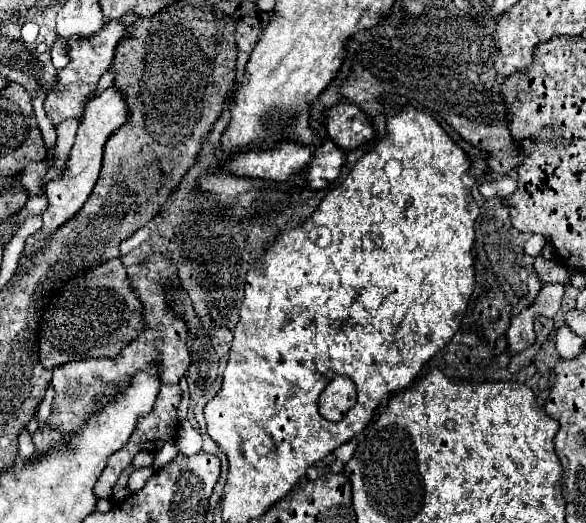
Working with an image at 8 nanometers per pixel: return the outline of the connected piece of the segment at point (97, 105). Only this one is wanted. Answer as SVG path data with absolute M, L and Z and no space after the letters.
M110 86L106 92L94 96L82 114L80 126L78 126L78 134L76 134L76 142L70 150L70 158L66 162L66 168L60 172L60 176L52 178L46 186L44 186L44 194L48 198L48 208L42 214L42 232L44 234L54 234L54 230L58 230L64 222L72 220L80 208L84 206L84 202L88 200L88 196L92 194L98 174L100 174L100 166L102 166L102 148L108 140L108 136L118 130L128 118L128 108L124 106L124 98L122 94L116 90L116 86Z

